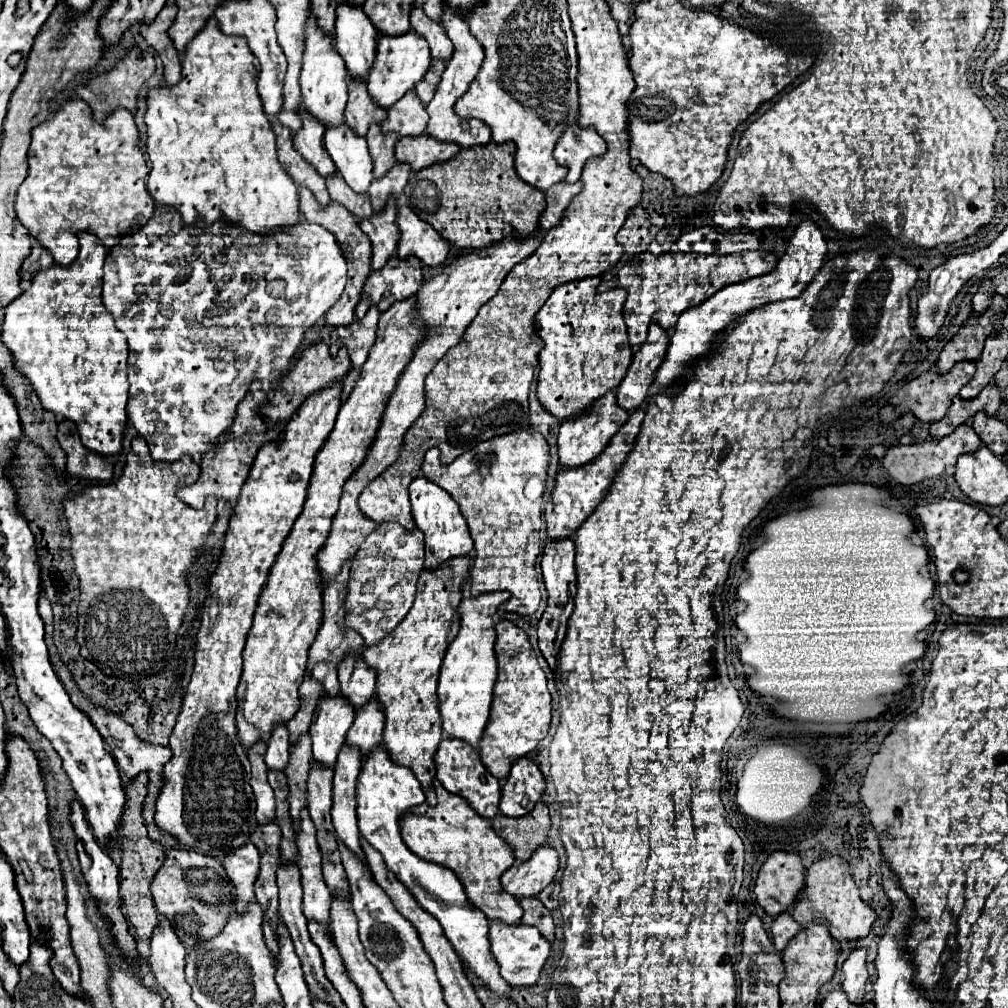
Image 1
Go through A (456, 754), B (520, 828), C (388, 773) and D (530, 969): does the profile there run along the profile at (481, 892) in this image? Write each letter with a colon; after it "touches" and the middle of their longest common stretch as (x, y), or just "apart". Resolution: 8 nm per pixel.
A: touches (462, 798)
B: touches (503, 838)
C: touches (438, 863)
D: touches (504, 923)

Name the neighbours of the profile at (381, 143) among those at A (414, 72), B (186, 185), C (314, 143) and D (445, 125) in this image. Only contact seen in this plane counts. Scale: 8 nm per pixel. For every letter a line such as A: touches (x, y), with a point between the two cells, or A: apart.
A: apart
B: apart
C: apart
D: apart

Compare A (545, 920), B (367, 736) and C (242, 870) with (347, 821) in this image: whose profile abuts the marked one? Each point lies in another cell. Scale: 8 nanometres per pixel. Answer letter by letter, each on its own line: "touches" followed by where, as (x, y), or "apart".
A: apart
B: touches (355, 747)
C: apart

